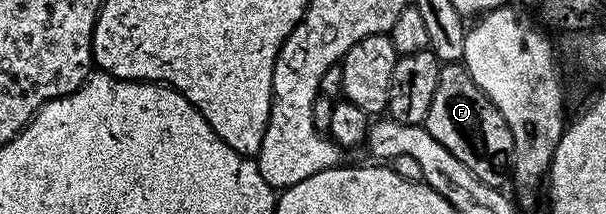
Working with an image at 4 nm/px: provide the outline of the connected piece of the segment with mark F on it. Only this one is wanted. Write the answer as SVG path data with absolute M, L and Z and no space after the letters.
M441 65L438 88L434 88L434 100L430 100L430 112L423 125L427 126L430 136L434 136L442 148L450 148L450 152L454 152L478 180L491 186L505 185L504 177L509 177L512 165L514 136L506 120L502 120L502 112L498 112L486 92L474 84L463 65Z

